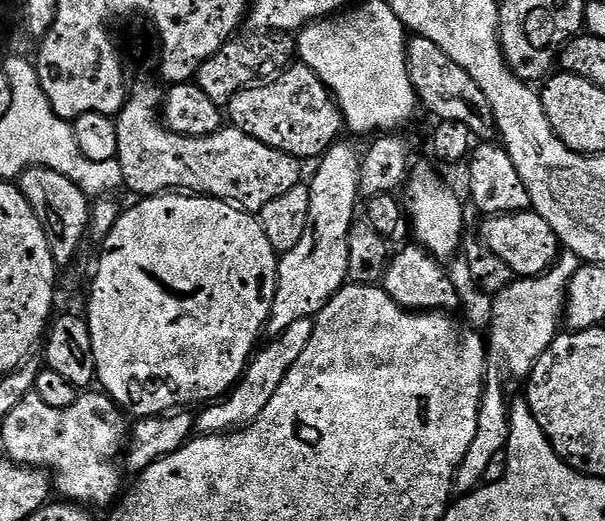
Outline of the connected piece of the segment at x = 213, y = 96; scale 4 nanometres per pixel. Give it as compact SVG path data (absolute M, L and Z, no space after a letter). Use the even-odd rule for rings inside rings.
M260 30L250 33L240 33L232 37L217 52L213 52L209 60L201 64L197 85L220 108L226 107L227 102L233 100L237 92L277 80L296 61L297 38L294 33L286 30Z

